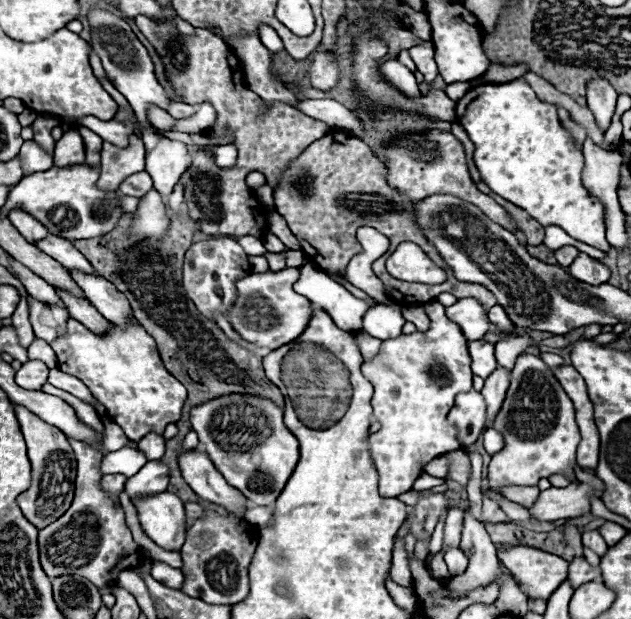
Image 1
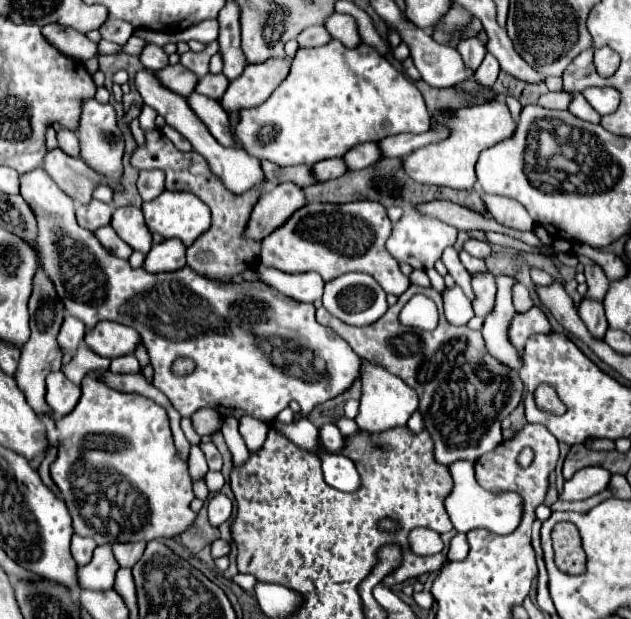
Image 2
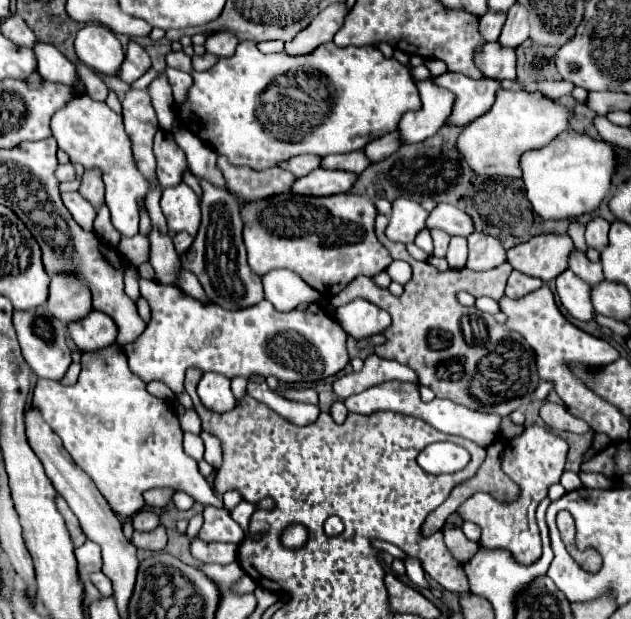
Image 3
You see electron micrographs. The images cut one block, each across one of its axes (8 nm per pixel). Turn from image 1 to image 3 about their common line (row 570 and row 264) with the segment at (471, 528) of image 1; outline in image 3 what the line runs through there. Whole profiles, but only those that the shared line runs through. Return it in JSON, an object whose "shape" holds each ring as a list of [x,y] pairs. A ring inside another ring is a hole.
{"shape":[[[474,232],[468,236],[468,262],[470,270],[490,270],[506,262],[506,250],[498,238]]]}

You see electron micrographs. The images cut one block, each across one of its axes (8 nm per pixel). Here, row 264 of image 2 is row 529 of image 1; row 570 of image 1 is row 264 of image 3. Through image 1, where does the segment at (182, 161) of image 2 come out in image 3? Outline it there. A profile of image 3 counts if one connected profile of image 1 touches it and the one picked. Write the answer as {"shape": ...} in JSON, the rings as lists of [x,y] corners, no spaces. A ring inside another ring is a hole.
{"shape":[[[222,156],[218,158],[218,168],[224,172],[226,188],[216,188],[210,182],[200,180],[200,186],[204,190],[204,196],[200,198],[201,224],[194,244],[188,248],[188,252],[180,254],[180,260],[184,270],[196,274],[204,292],[214,304],[228,310],[242,310],[264,300],[264,290],[260,276],[254,274],[252,278],[252,270],[246,262],[240,206],[248,200],[260,200],[280,192],[288,192],[296,176],[282,168],[268,168],[264,172],[256,172],[252,168],[238,168]]]}

